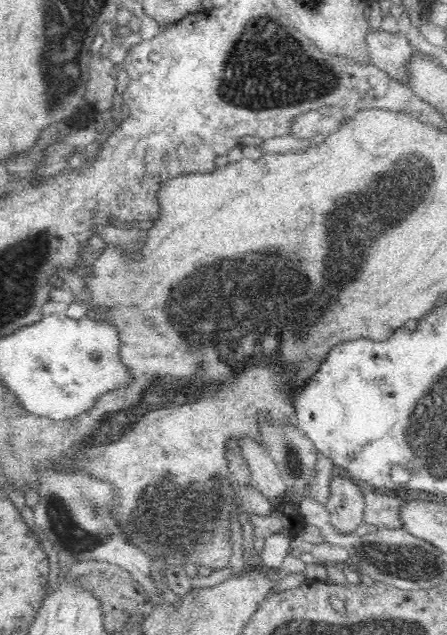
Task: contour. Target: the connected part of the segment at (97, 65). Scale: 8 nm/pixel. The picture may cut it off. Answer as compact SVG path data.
M92 58L84 103L91 106L93 116L108 113L112 108L116 94L116 74L116 65L109 58Z

